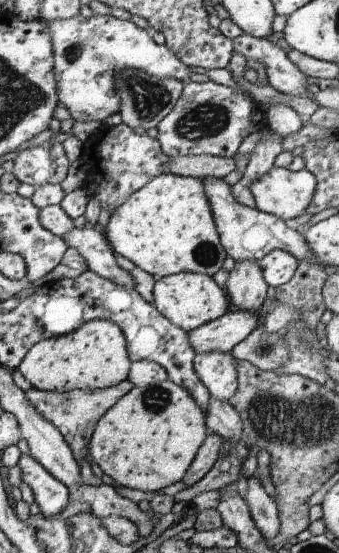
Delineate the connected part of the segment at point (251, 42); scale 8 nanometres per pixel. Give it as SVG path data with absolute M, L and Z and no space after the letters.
M241 34L233 39L233 51L244 55L244 59L250 61L260 61L265 67L267 81L280 93L288 93L301 97L310 96L310 88L306 87L306 76L294 65L287 56L287 48L282 48L280 44L274 44L266 38L257 38L250 34Z

